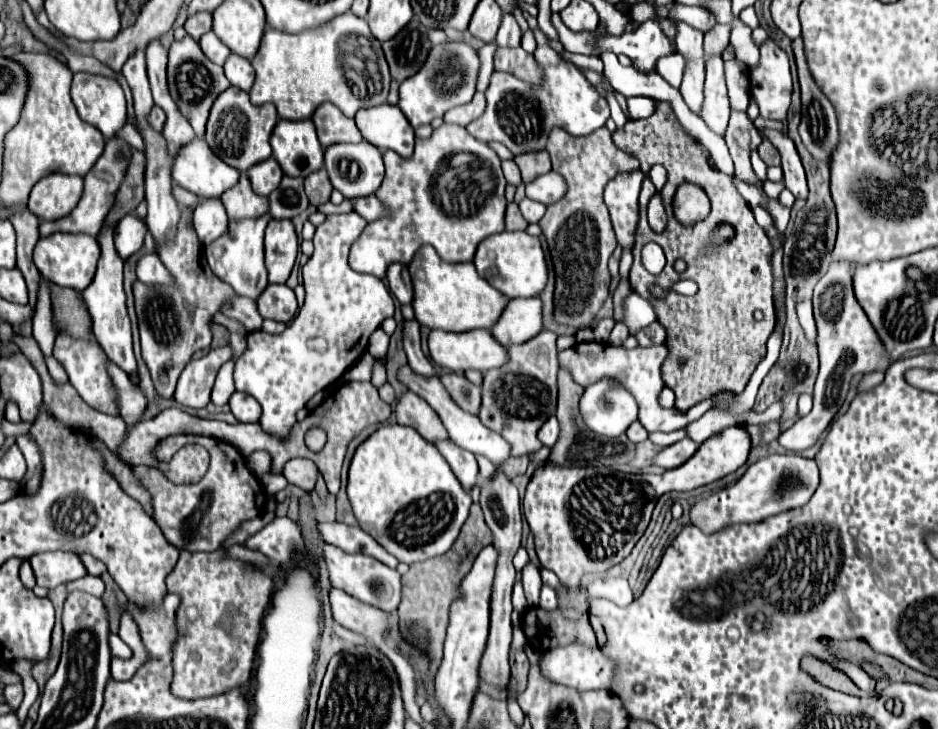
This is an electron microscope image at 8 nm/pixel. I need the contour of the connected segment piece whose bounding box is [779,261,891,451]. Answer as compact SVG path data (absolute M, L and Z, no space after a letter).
M833 261L829 265L829 271L821 277L821 281L815 285L813 293L813 311L817 321L817 347L819 347L819 375L815 383L815 401L809 415L797 419L789 429L785 429L779 435L779 445L783 445L789 451L803 451L815 445L817 437L827 429L831 419L837 415L839 407L843 405L849 381L853 375L871 373L875 369L887 369L891 365L891 357L881 345L881 339L877 337L877 331L873 329L871 321L867 319L865 311L855 299L853 293L853 279L851 279L851 265L845 261Z

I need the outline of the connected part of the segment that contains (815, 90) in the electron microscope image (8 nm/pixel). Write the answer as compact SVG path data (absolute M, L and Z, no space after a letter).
M797 37L793 43L793 53L795 53L795 63L797 63L797 73L799 73L799 83L801 83L801 101L803 101L803 109L801 109L801 125L799 125L799 135L803 139L803 145L807 147L807 151L813 155L813 159L829 163L831 161L831 153L833 147L837 147L839 143L839 133L837 133L837 115L835 109L831 105L829 99L825 99L825 95L821 93L821 89L817 87L817 83L813 81L809 67L807 67L807 59L803 53L803 41L801 37Z

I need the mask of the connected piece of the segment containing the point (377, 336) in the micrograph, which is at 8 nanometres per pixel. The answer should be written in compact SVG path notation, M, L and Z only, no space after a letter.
M377 329L369 339L369 353L373 357L385 357L387 347L389 347L389 335L383 329Z

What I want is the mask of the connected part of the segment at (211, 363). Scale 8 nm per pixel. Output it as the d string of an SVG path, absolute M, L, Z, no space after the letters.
M227 345L221 349L211 349L205 357L189 361L189 365L183 369L177 391L175 391L175 401L187 407L203 409L209 403L211 389L215 383L215 375L219 367L233 357L233 349Z

